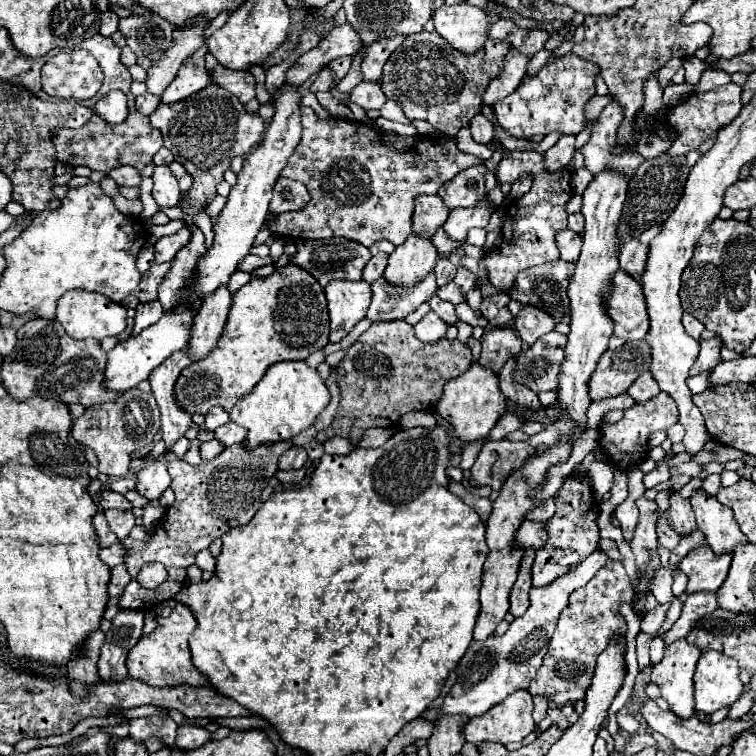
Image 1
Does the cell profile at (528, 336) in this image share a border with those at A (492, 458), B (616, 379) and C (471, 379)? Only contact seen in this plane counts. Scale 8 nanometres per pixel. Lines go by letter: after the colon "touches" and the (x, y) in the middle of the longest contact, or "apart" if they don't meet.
A: apart
B: apart
C: apart

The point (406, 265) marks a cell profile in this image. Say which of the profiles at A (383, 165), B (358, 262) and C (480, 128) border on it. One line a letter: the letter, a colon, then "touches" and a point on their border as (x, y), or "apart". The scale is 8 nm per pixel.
A: touches (403, 242)
B: apart
C: apart

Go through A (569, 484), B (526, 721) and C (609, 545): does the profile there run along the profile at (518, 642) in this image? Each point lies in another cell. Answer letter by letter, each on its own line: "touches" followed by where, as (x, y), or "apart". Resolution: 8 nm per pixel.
A: touches (565, 571)
B: touches (498, 703)
C: touches (605, 552)

